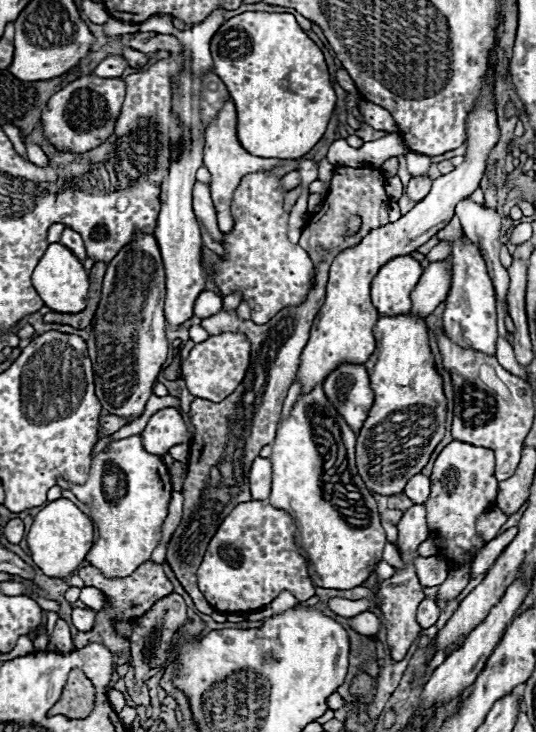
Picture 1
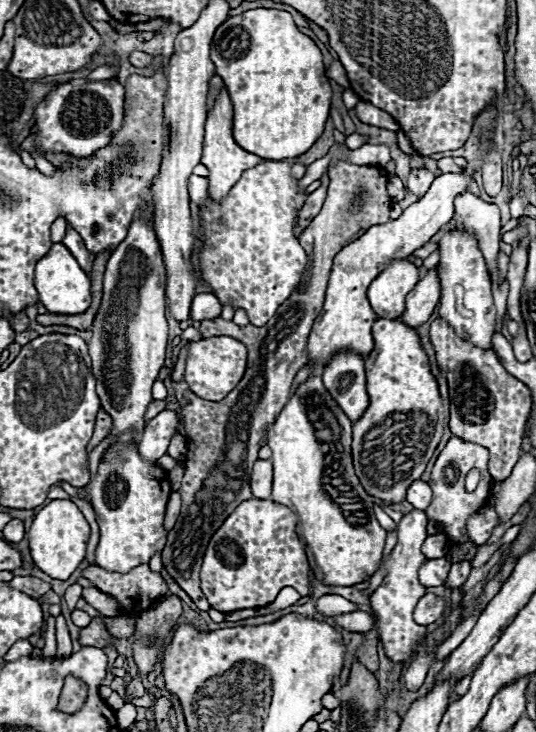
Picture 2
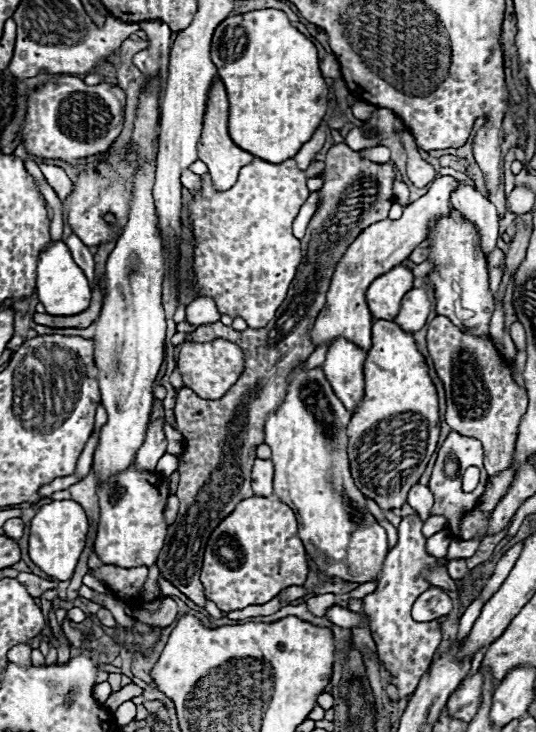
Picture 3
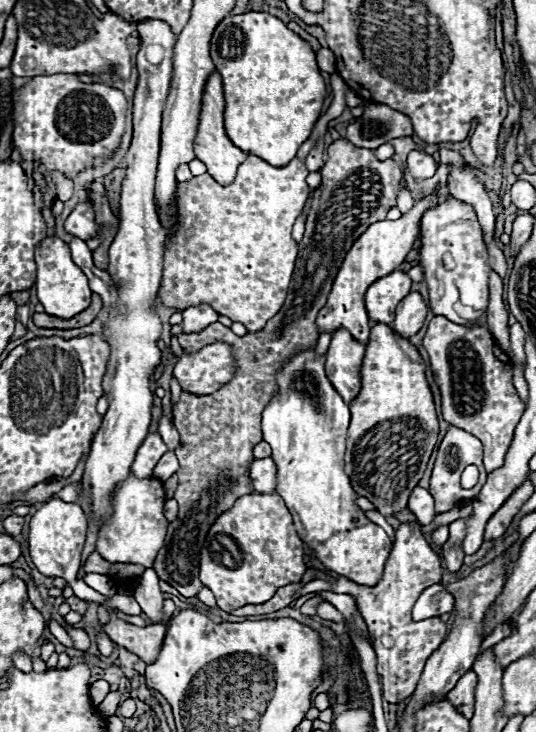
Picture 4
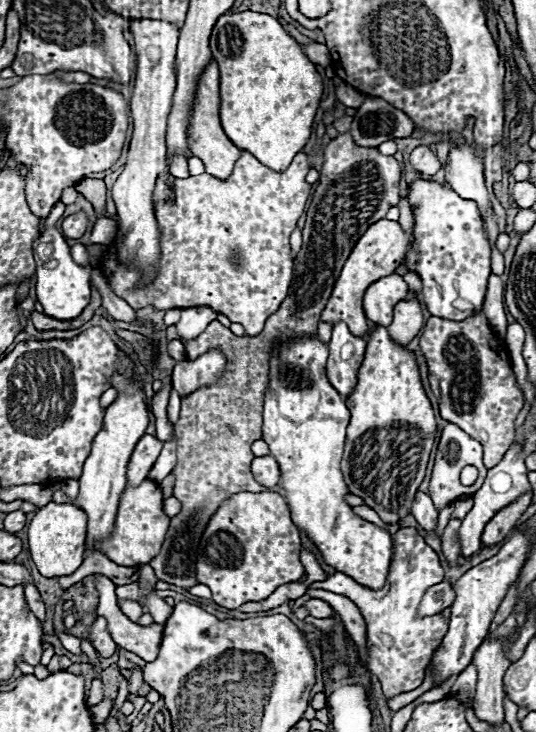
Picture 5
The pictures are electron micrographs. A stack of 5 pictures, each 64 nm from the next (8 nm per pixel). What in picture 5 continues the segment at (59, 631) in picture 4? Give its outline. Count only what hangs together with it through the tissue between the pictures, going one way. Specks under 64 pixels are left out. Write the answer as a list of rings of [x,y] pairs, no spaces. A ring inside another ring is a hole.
[[[60,634],[60,642],[64,644],[64,648],[72,654],[78,654],[78,656],[84,656],[84,652],[80,650],[80,638],[76,636],[70,636],[70,634]]]

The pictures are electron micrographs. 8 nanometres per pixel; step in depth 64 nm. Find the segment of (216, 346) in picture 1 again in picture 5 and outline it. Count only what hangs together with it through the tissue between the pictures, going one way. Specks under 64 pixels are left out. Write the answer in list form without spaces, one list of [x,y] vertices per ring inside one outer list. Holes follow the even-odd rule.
[[[210,350],[196,360],[176,362],[172,372],[172,388],[180,396],[188,396],[200,386],[206,386],[218,380],[218,376],[222,376],[224,372],[224,366],[226,366],[226,358],[218,350]]]

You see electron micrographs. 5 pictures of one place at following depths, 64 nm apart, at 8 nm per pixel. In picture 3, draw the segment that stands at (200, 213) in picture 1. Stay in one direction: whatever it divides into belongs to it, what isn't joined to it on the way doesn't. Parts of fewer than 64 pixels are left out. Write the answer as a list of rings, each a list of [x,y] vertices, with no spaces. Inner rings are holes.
[[[182,170],[180,182],[182,182],[182,186],[186,186],[190,192],[194,192],[194,190],[198,188],[198,184],[200,184],[200,178],[198,178],[194,172],[190,172],[190,170]]]

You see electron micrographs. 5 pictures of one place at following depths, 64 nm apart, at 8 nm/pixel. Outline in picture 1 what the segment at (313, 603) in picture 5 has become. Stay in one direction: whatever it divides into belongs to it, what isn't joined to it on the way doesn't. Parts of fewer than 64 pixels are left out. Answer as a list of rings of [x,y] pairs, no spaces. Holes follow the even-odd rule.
[[[360,612],[352,618],[346,618],[346,622],[350,628],[354,628],[356,632],[360,632],[364,636],[372,636],[380,630],[380,618],[372,612]]]

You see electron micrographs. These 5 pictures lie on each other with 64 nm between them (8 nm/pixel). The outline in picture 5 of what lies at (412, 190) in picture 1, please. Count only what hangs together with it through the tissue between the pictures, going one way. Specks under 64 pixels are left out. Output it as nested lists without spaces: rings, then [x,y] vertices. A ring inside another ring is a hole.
[[[428,146],[414,148],[412,150],[412,156],[410,156],[410,164],[414,166],[416,172],[420,172],[424,176],[434,176],[442,168],[438,156]]]

